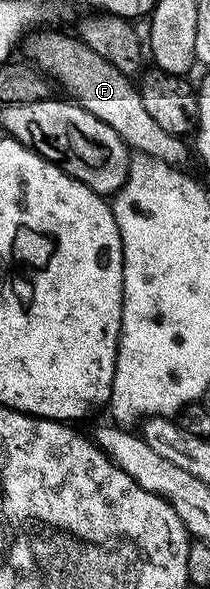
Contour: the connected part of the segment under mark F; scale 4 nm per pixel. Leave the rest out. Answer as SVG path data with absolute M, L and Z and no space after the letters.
M54 29L39 30L25 40L24 48L26 47L27 53L31 55L29 58L33 66L43 71L57 86L59 83L71 100L86 109L88 113L92 113L94 117L104 121L109 128L114 129L131 152L151 155L165 163L185 164L185 159L192 155L187 140L168 133L160 129L160 125L156 125L156 120L144 106L135 80L131 76L116 69L115 65L100 57L100 54L94 53L73 34L70 36L62 31L50 30Z

